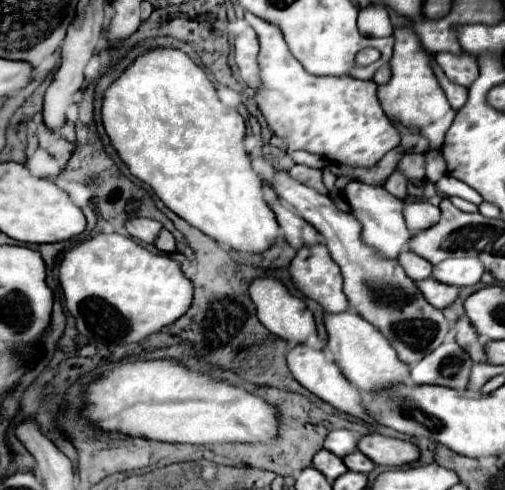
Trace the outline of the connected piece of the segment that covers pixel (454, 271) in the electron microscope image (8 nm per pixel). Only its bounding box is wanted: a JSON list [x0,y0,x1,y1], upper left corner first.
[432,258,484,286]

